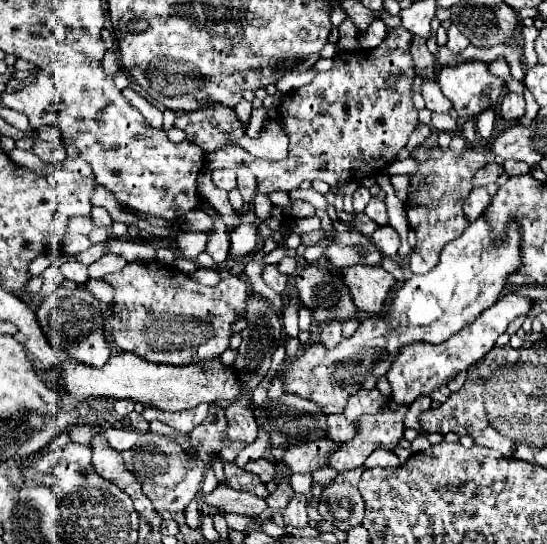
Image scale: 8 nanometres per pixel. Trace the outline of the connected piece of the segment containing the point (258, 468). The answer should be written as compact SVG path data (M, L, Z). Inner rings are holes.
M256 459L256 461L246 463L246 471L250 471L250 473L258 475L264 483L274 481L274 479L276 479L276 475L278 475L278 471L276 471L274 463L272 463L272 461L268 461L268 459Z

